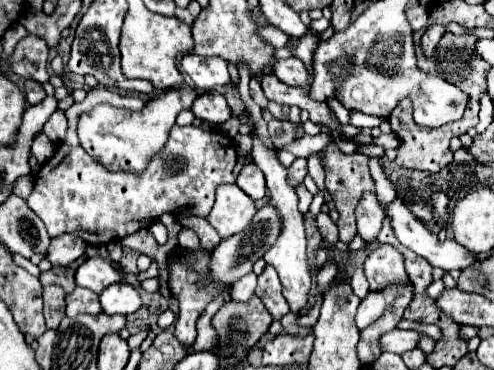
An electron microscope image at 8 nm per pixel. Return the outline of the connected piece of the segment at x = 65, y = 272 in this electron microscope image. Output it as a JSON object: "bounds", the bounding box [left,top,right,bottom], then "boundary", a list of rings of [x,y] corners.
{"bounds":[40,259,80,295],"boundary":[[[80,259],[68,267],[52,267],[44,273],[40,273],[40,283],[42,287],[48,287],[48,285],[60,285],[64,289],[64,293],[68,295],[76,285],[74,285],[74,273],[80,265]]]}

